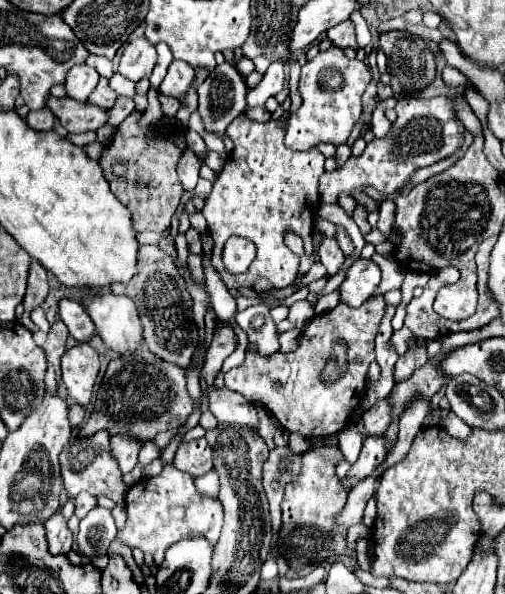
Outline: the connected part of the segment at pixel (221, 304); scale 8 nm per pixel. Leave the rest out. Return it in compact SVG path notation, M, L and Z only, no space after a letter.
M205 263L203 265L205 269L205 281L207 281L207 289L209 289L209 295L211 295L211 303L213 303L213 309L217 313L217 317L223 321L227 321L231 325L231 319L235 317L237 313L237 307L235 307L235 299L231 297L231 293L227 291L227 287L223 285L221 277L217 275L217 271L213 269L211 263Z

